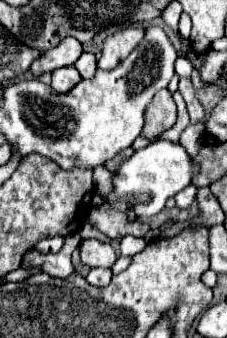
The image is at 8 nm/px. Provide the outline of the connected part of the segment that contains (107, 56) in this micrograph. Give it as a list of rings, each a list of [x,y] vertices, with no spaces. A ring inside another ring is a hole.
[[[128,26],[106,38],[102,48],[102,58],[98,60],[98,68],[114,70],[142,42],[142,38],[144,38],[144,28],[140,26]]]

